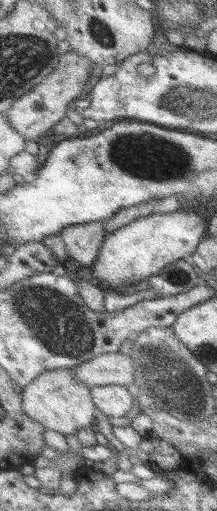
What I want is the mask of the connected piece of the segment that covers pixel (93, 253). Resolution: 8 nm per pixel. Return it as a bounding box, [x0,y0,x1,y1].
[58,221,107,267]

